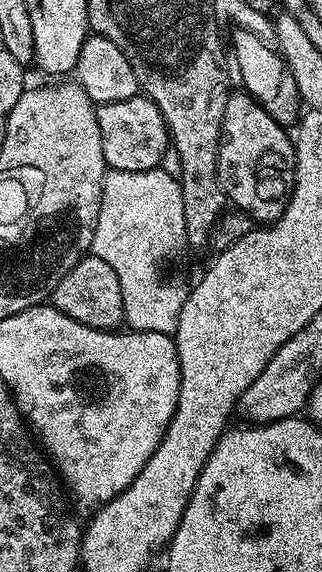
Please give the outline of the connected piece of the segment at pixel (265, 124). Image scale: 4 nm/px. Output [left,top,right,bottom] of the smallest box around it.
[217,93,297,224]

